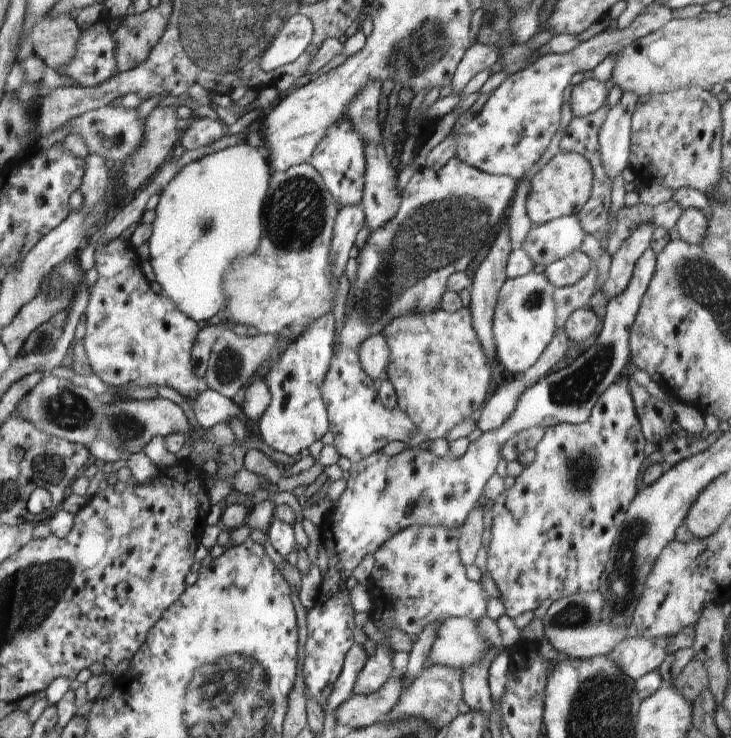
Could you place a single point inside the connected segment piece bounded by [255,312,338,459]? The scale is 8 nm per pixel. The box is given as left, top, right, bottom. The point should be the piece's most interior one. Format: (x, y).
(296, 417)

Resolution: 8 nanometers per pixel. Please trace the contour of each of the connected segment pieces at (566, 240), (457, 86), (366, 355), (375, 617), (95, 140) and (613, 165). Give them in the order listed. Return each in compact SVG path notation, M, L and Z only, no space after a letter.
M577 214L564 216L546 224L533 226L522 242L521 248L530 260L547 266L580 250L586 236Z
M475 42L468 48L466 56L462 56L462 62L456 68L456 74L452 76L452 84L448 92L462 92L470 78L486 68L490 69L500 59L500 48L496 44L484 44Z
M382 332L369 335L360 344L357 354L364 373L372 380L380 378L389 358L388 344Z
M408 526L394 534L377 553L376 564L369 579L372 579L373 600L369 616L374 625L384 634L377 644L374 655L366 660L358 676L353 694L368 695L380 690L392 673L394 651L391 649L390 630L400 628L408 635L418 635L434 622L448 618L479 619L487 616L488 599L479 582L468 580L465 567L458 553L458 534L453 535L446 526Z
M107 105L68 120L64 128L70 132L69 134L78 132L78 136L86 142L89 154L104 155L108 161L114 160L117 163L130 158L130 154L134 154L144 144L144 136L146 136L144 124L146 124L146 117L139 117L138 107L128 109L122 105Z
M624 92L618 104L608 107L606 118L598 134L601 162L606 176L614 182L616 176L630 167L630 132L632 132L632 114L640 96Z

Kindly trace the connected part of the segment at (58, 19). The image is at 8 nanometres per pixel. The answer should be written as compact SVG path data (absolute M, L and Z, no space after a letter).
M54 12L34 26L30 35L36 55L52 70L64 70L64 66L76 54L76 42L80 38L80 28L68 14L62 16Z

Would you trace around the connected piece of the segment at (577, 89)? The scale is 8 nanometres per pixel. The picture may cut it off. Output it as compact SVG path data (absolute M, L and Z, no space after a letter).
M583 80L572 88L570 112L574 117L584 117L600 110L608 98L606 82L602 80Z

